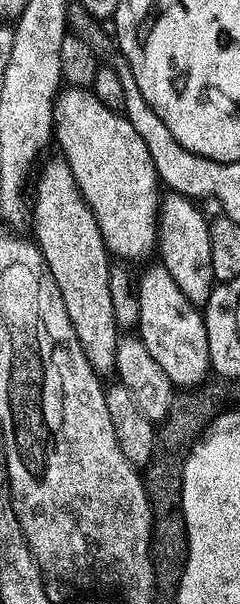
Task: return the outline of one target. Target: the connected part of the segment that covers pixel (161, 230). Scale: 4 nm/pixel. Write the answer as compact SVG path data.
M165 193L160 199L158 215L158 258L170 272L174 284L182 291L182 296L198 308L210 300L212 287L216 285L214 263L210 256L209 219L199 210L197 203L184 194Z

